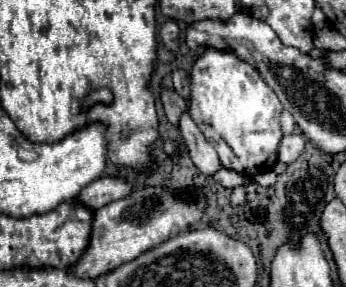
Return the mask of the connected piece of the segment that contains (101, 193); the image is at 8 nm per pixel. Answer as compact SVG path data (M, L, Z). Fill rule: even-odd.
M102 177L102 179L96 179L90 185L86 185L76 195L76 203L88 207L90 211L96 211L116 199L126 197L130 191L132 191L132 183L124 183L124 181L112 179L112 177Z

